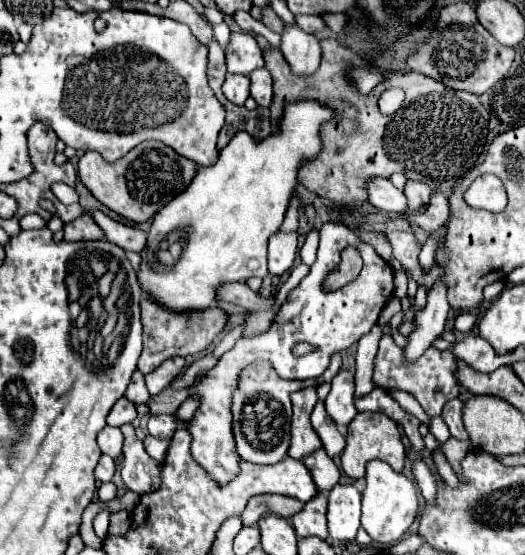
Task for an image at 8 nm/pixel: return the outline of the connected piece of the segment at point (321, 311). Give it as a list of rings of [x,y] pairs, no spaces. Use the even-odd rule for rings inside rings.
[[[333,222],[323,224],[319,234],[321,242],[317,250],[317,260],[311,266],[309,274],[299,282],[299,286],[289,292],[285,304],[277,312],[277,322],[273,322],[273,326],[269,326],[265,334],[257,334],[257,338],[241,336],[237,344],[219,358],[219,364],[201,378],[199,384],[191,384],[187,388],[189,396],[199,398],[199,408],[195,410],[187,426],[191,434],[191,454],[219,486],[225,486],[225,482],[237,476],[241,462],[241,456],[237,454],[233,442],[233,414],[231,414],[233,390],[237,388],[241,370],[245,370],[245,366],[253,364],[255,360],[269,360],[281,378],[287,380],[317,378],[329,366],[329,356],[333,352],[349,348],[351,344],[359,342],[361,336],[371,332],[371,328],[377,324],[381,308],[393,296],[393,268],[375,252],[371,244],[363,242],[347,226]],[[347,246],[355,246],[359,250],[363,258],[361,274],[353,282],[345,284],[335,292],[323,292],[321,290],[323,278],[339,264],[341,260],[339,254]],[[297,342],[311,342],[317,346],[317,350],[305,354],[303,358],[297,358],[291,352],[293,344]]]

